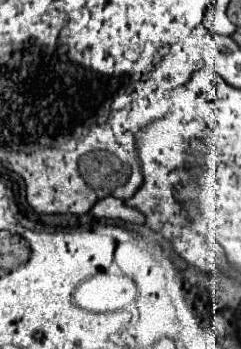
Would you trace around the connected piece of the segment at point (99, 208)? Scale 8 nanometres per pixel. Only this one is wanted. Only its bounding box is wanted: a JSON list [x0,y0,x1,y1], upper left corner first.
[91,198,145,224]

